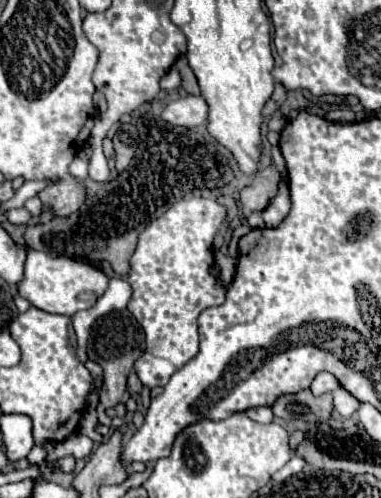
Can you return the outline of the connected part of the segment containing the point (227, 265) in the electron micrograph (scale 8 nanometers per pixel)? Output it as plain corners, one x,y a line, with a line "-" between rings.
218,251
215,253
215,263
220,269
220,281
231,281
235,274
235,264
237,265
237,257
230,257

